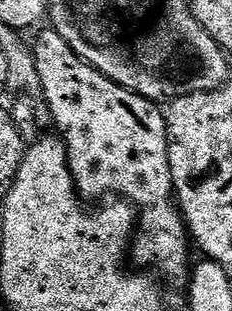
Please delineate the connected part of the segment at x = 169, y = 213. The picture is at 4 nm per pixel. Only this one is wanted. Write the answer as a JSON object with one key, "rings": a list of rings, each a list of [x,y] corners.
{"rings":[[[44,29],[35,41],[33,40],[33,52],[37,75],[40,78],[41,99],[51,114],[50,122],[56,127],[54,130],[58,138],[62,139],[67,147],[67,168],[71,170],[79,198],[84,201],[99,201],[104,197],[126,199],[137,212],[135,234],[129,244],[130,258],[135,258],[140,263],[140,268],[156,267],[167,279],[186,280],[189,264],[192,262],[192,248],[189,246],[187,225],[174,196],[175,183],[171,180],[167,152],[167,120],[164,112],[150,99],[117,85],[98,69],[83,62],[83,58],[75,55],[66,41],[53,30]]]}

